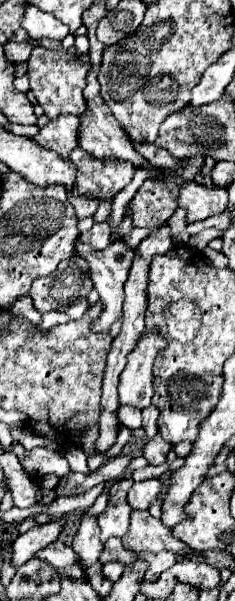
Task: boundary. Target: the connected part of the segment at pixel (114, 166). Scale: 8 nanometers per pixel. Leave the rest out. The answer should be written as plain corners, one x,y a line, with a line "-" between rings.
74,150
70,160
78,168
78,192
82,196
94,196
98,200
112,202
112,198
134,178
134,166
122,164
118,160
98,162
86,156
82,150

